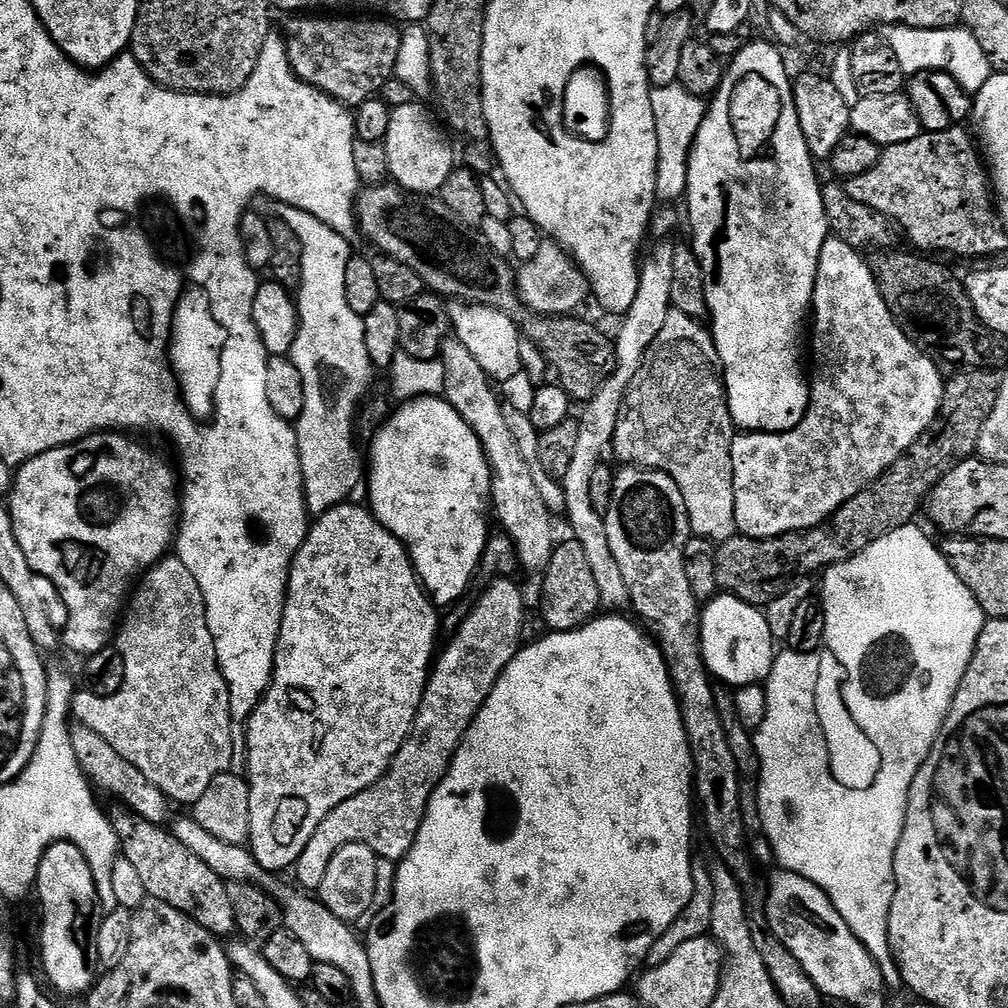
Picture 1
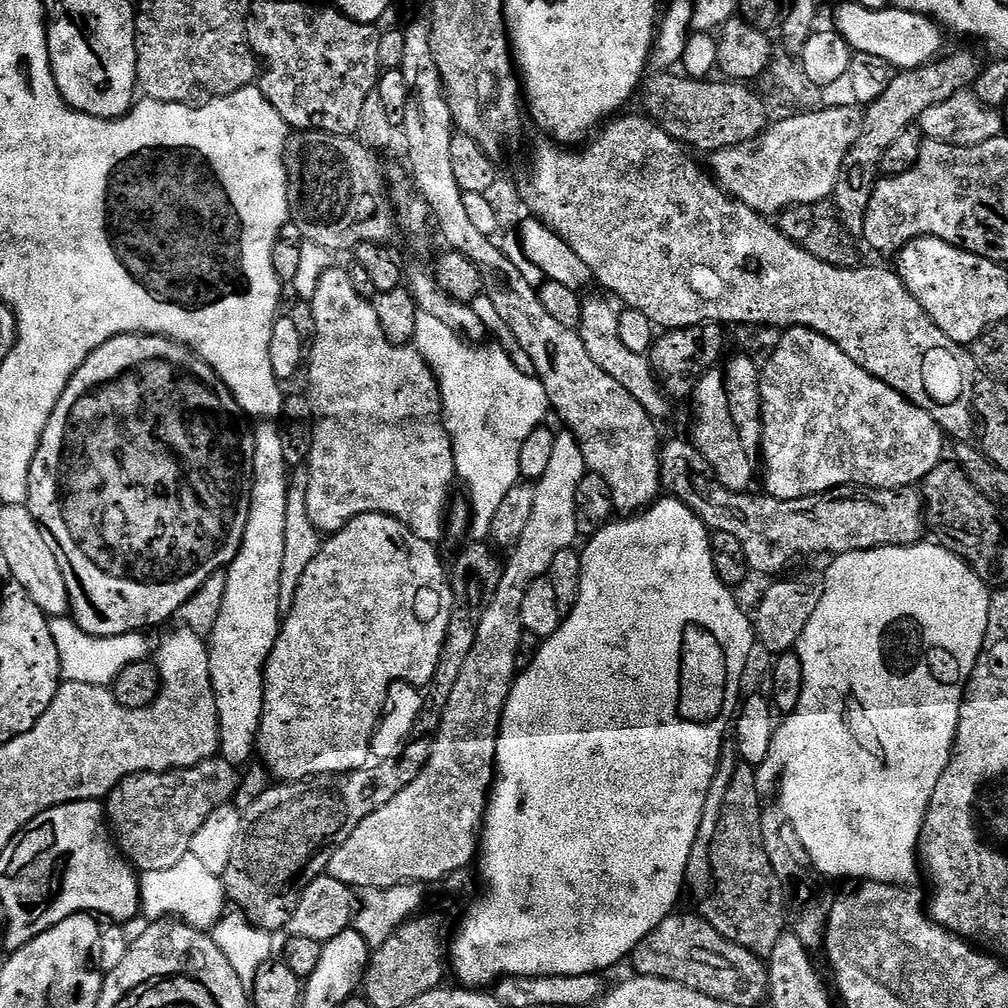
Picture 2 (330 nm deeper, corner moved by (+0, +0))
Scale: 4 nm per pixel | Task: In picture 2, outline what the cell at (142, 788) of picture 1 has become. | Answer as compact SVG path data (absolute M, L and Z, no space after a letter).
M223 758L204 760L194 768L174 768L170 772L142 772L138 776L127 776L123 782L106 797L106 819L118 841L118 847L124 859L133 869L141 873L154 870L170 870L190 855L194 834L214 814L216 808L229 803L236 792L236 783L240 776L237 765Z

